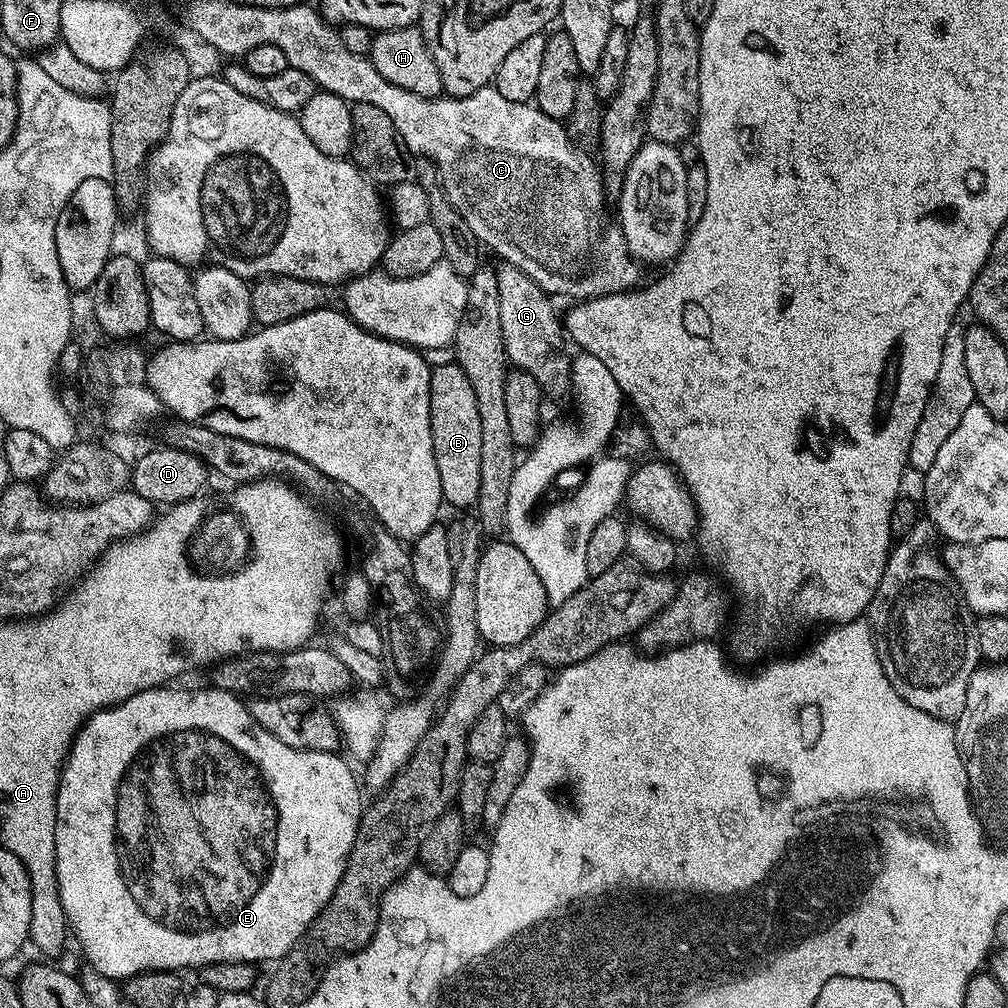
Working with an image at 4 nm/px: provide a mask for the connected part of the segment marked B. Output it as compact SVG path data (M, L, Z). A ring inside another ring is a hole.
M459 364L435 365L430 378L430 434L434 462L438 462L438 478L442 478L444 504L453 504L456 508L471 509L478 498L482 486L482 418L478 415L478 398L474 398L474 386Z

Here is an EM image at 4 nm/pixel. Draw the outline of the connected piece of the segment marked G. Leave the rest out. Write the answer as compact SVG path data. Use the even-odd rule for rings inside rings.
M501 267L496 277L502 310L502 338L509 361L519 371L531 374L547 395L548 392L552 396L559 392L567 393L570 388L572 362L570 352L564 349L566 336L562 331L561 317L552 313L553 301L549 293L543 292L520 268Z

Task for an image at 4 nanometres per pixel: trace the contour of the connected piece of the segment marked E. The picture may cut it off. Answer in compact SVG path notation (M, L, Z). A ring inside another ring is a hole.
M171 686L151 688L139 696L131 696L129 700L123 700L121 704L114 704L111 708L103 708L95 712L92 717L84 721L81 729L72 741L68 749L68 758L64 761L64 767L60 774L60 789L56 792L56 877L62 886L60 897L64 913L68 919L68 927L80 939L84 947L85 956L92 962L91 967L95 971L111 977L117 982L123 981L138 972L149 970L181 970L180 968L193 968L199 970L208 964L218 962L257 962L256 960L279 961L280 957L286 955L293 948L304 931L316 921L316 915L322 911L330 902L342 874L346 870L346 862L350 850L354 846L354 838L358 834L360 817L362 815L362 803L360 804L360 788L358 776L352 773L352 768L336 752L309 752L306 748L291 748L286 742L278 742L274 734L270 734L262 726L258 726L256 719L250 714L247 703L237 693L227 692L221 688L211 686L200 689L197 692L177 692Z

